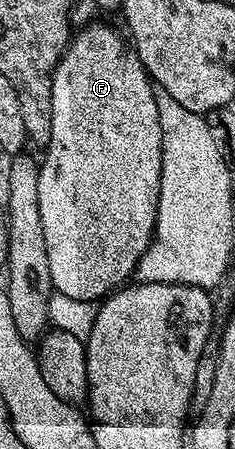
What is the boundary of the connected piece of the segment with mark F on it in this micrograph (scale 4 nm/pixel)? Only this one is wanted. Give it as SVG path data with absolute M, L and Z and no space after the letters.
M93 21L81 26L72 36L63 57L52 74L52 124L48 151L40 163L38 177L38 209L42 213L42 234L46 237L46 257L50 265L50 277L55 294L74 297L78 301L100 301L106 293L133 278L142 253L152 243L152 234L156 231L158 213L158 193L162 181L162 125L158 121L158 105L154 84L148 77L148 71L136 55L136 49L123 34L119 35L112 27L101 21Z

